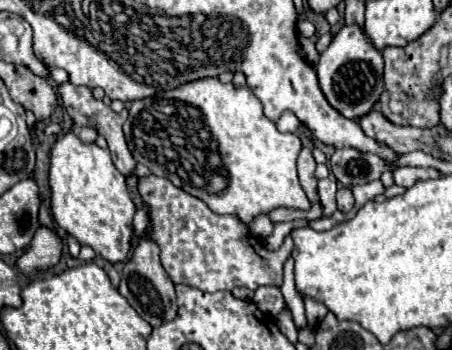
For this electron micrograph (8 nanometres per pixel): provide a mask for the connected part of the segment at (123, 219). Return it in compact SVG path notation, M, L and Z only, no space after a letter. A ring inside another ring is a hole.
M72 125L70 131L60 135L50 149L48 185L54 221L66 233L74 235L82 245L92 247L110 263L126 259L132 249L130 235L136 205L128 195L126 179L116 173L108 149L102 149L96 143L84 145Z

